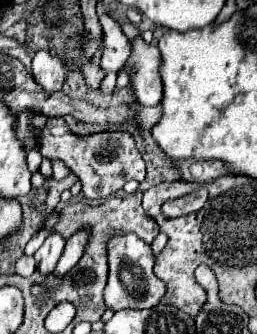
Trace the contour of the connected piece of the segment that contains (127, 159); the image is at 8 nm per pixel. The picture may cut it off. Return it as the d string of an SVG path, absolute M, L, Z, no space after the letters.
M48 119L44 129L40 131L38 147L46 159L60 159L70 167L72 173L78 175L86 199L106 199L120 191L126 181L144 181L146 175L146 165L134 145L132 135L124 131L78 137L74 133L68 133L64 119Z

